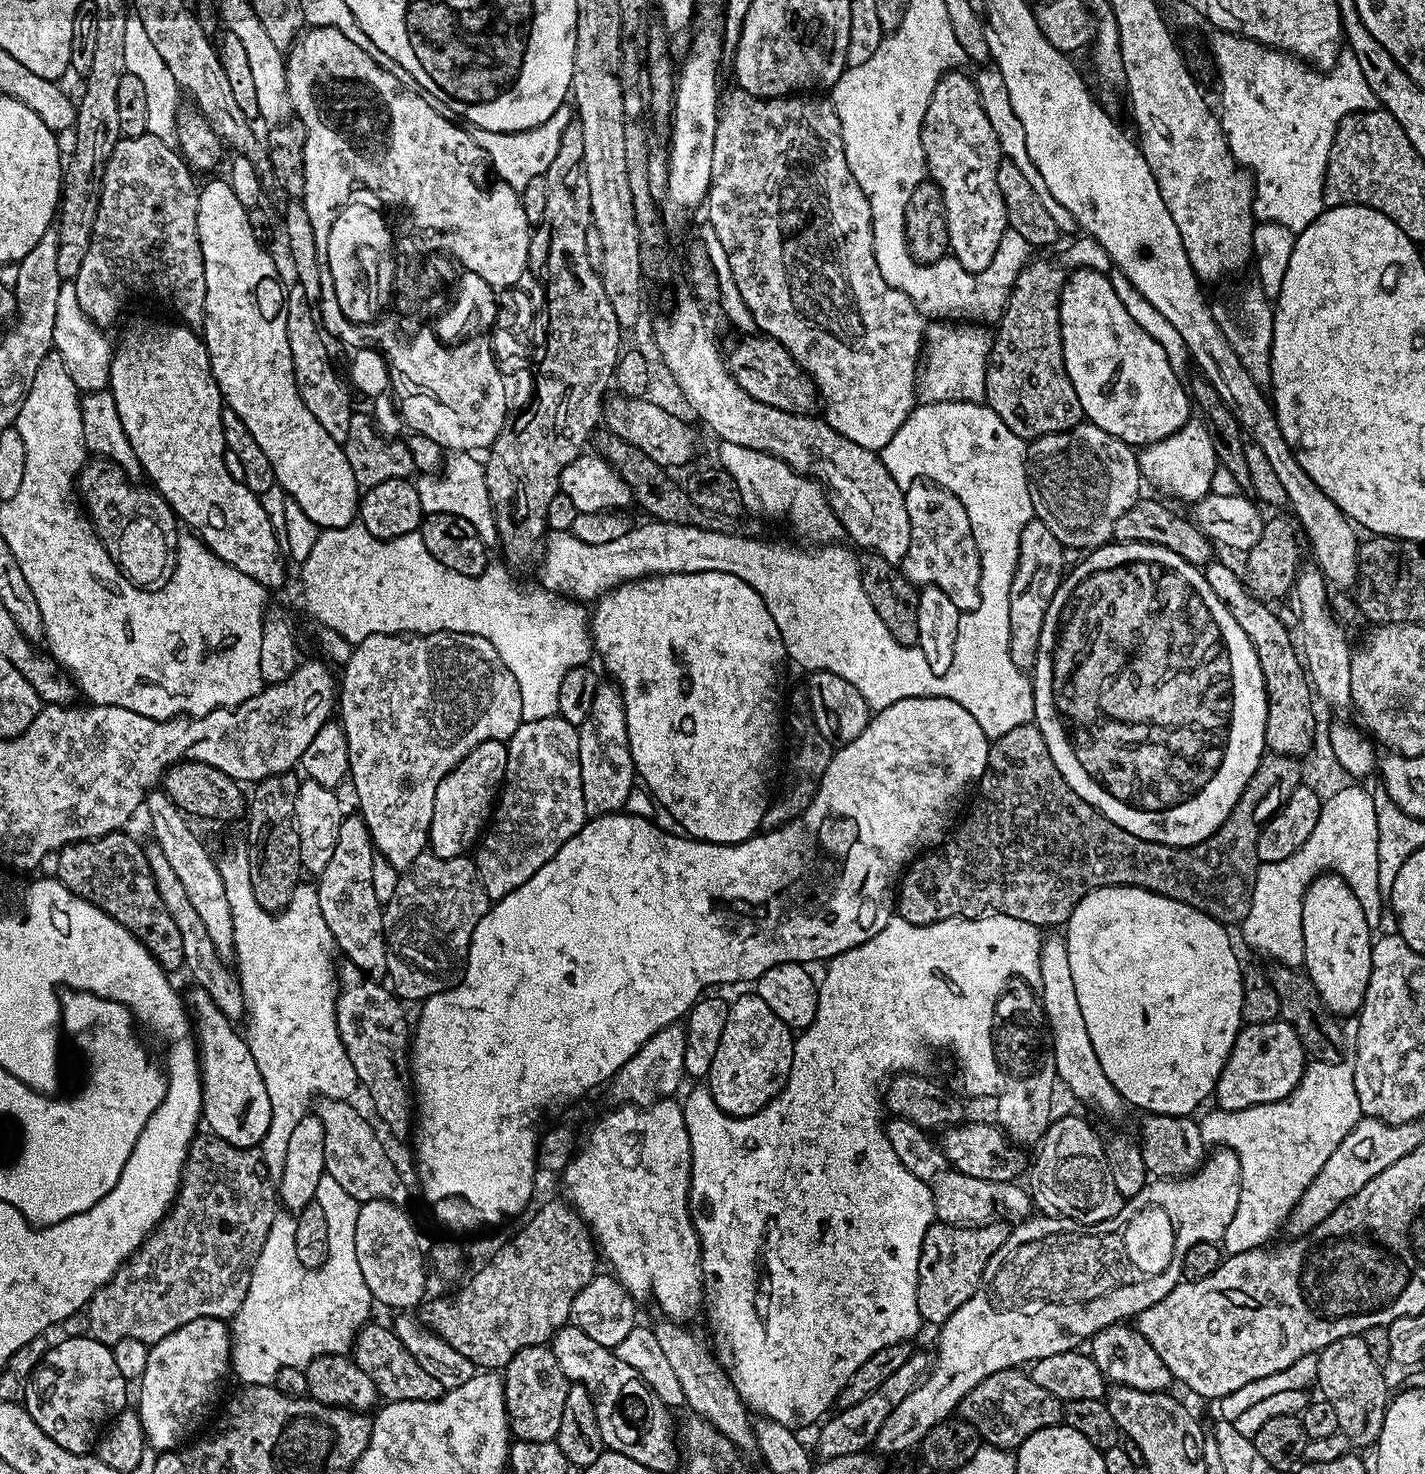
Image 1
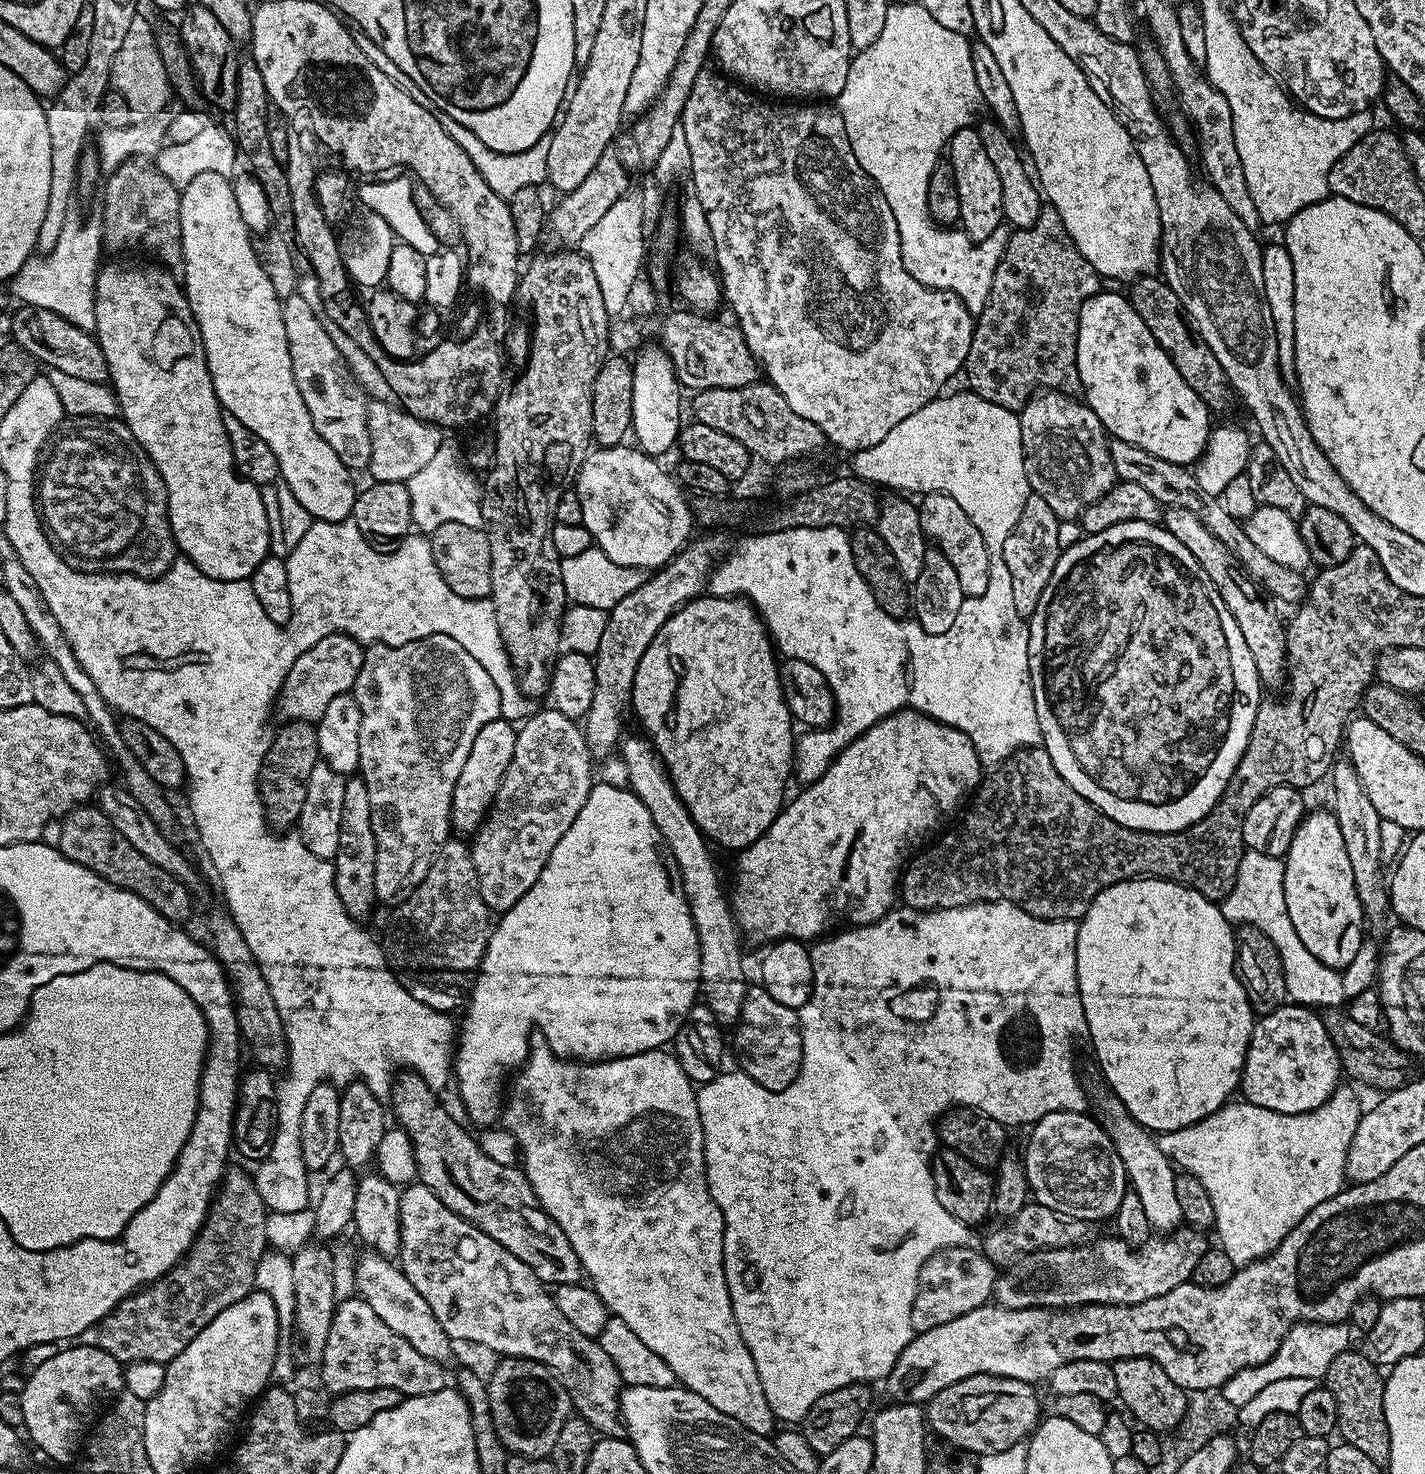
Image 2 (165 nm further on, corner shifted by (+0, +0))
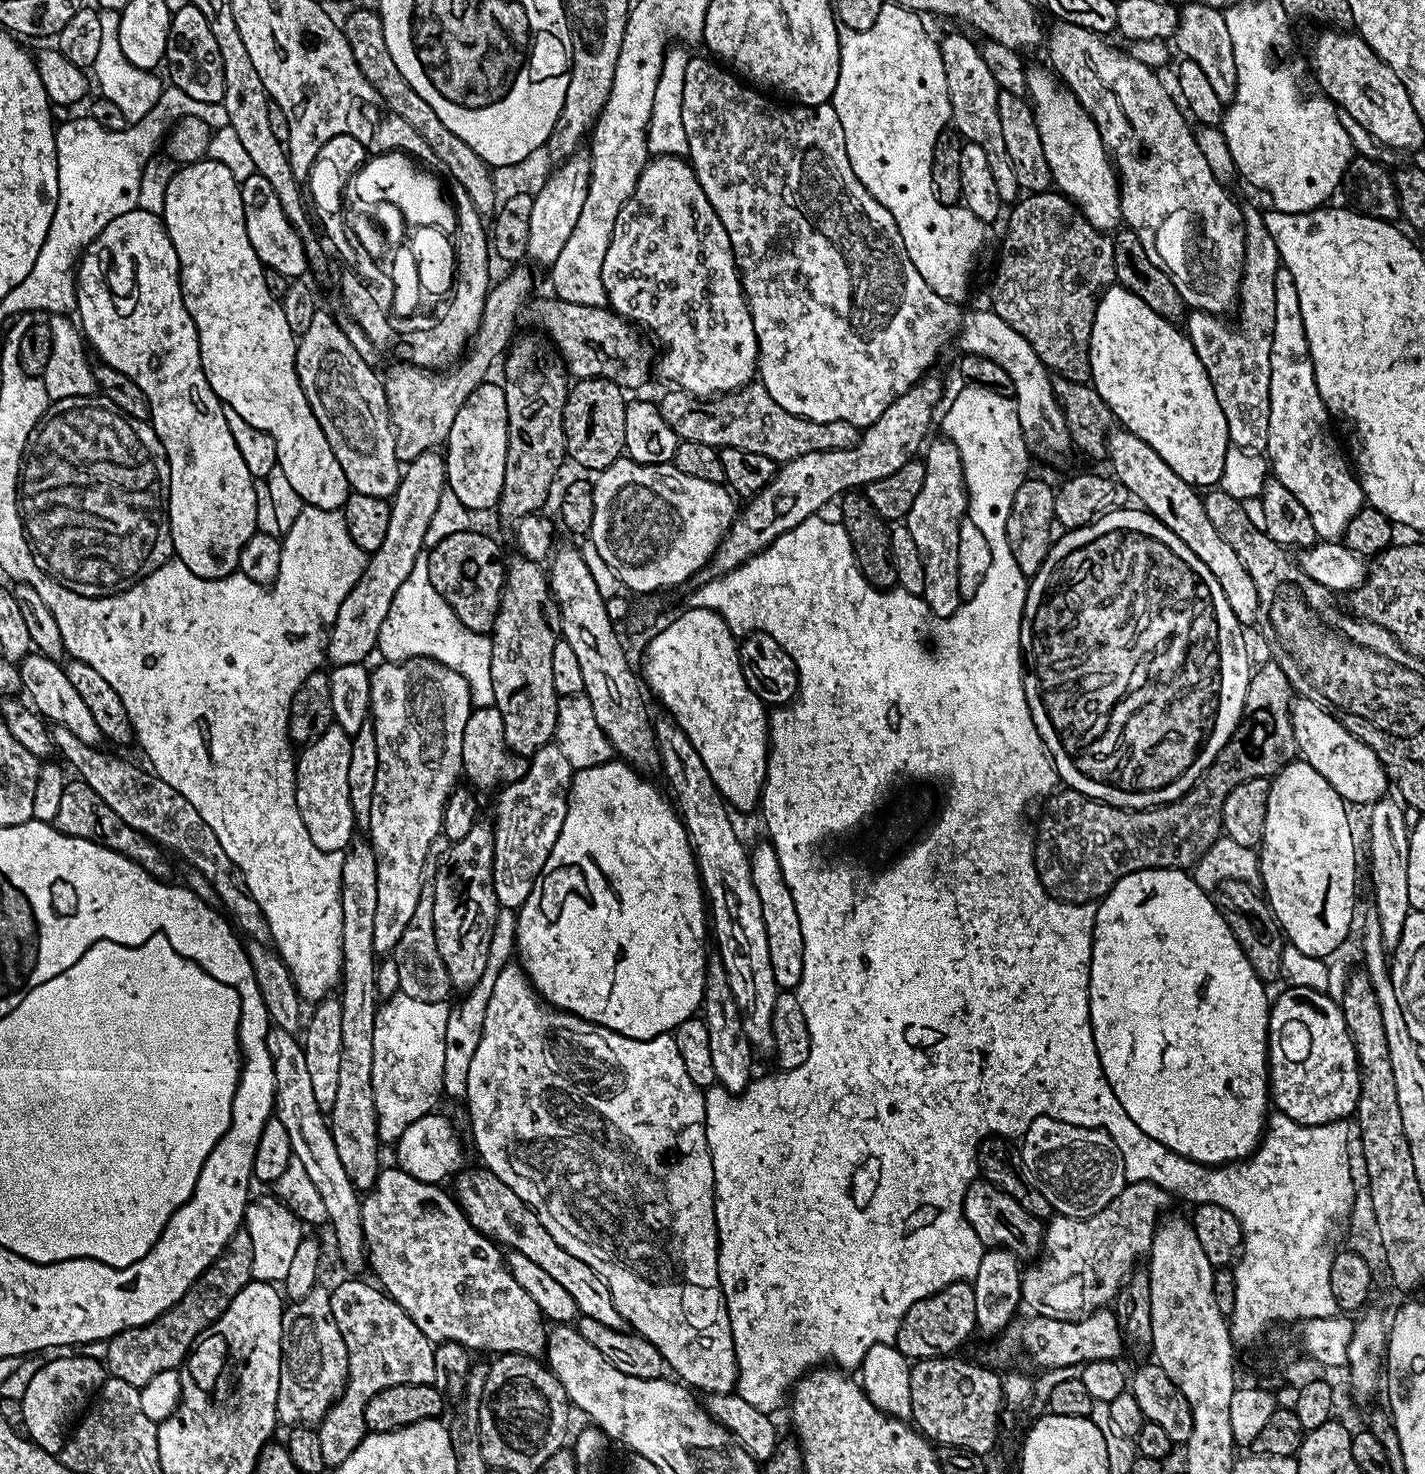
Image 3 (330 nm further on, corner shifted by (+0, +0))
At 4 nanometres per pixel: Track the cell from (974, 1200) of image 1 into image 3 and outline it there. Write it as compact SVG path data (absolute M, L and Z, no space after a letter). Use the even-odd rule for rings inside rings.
M1150 1182L1125 1183L1118 1198L1098 1214L1084 1220L1053 1215L1044 1229L1038 1262L1025 1267L1020 1278L1023 1307L1037 1316L1081 1320L1083 1316L1111 1305L1120 1287L1137 1267L1136 1259L1147 1257L1152 1249L1158 1217L1169 1211L1168 1200L1170 1193Z

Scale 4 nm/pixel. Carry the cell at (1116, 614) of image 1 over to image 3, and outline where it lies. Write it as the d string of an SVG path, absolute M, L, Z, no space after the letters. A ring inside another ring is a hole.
M1139 506L1119 508L1102 518L1098 518L1092 524L1065 531L1063 535L1064 537L1061 540L1059 537L1052 547L1049 548L1042 566L1036 571L1036 575L1031 577L1028 593L1026 594L1026 602L1024 603L1022 622L1020 623L1020 650L1022 653L1022 664L1026 669L1023 673L1024 693L1026 694L1026 702L1030 706L1030 714L1032 715L1034 726L1042 738L1044 748L1049 756L1052 757L1052 765L1056 767L1057 777L1063 783L1065 780L1068 783L1065 785L1071 791L1081 792L1083 796L1088 796L1092 800L1101 800L1104 804L1112 804L1115 808L1156 808L1159 804L1169 804L1175 800L1181 800L1197 784L1200 780L1200 775L1216 761L1222 746L1226 746L1226 742L1234 734L1234 730L1240 725L1240 719L1244 716L1246 690L1254 671L1254 664L1250 659L1250 649L1246 643L1245 629L1238 622L1238 618L1234 618L1234 610L1230 610L1230 602L1226 602L1226 594L1222 594L1222 586L1218 586L1218 578L1214 578L1214 574L1210 574L1209 568L1202 563L1202 558L1195 556L1194 550L1190 550L1190 546L1186 546L1186 542L1182 542L1182 538L1178 538L1178 534L1174 534L1166 526L1162 526L1162 522L1155 520L1143 508Z

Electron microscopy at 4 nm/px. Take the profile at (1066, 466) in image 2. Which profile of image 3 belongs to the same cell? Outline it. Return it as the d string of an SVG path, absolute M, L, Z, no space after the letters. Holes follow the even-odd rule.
M693 55L686 66L685 81L682 93L682 121L686 128L686 138L689 139L689 150L687 159L692 169L696 171L698 182L710 198L710 206L718 214L722 226L726 226L726 234L730 238L732 253L736 259L736 268L740 271L740 285L744 288L744 297L748 299L748 313L754 322L754 334L758 338L758 380L764 385L764 389L786 410L795 416L801 416L807 420L813 420L819 424L826 422L850 422L855 428L865 429L872 425L875 420L882 418L882 410L894 402L906 390L914 387L918 381L924 379L928 368L940 356L940 351L952 340L952 335L960 328L960 352L973 356L985 356L990 358L1006 374L1010 374L1012 391L1018 410L1018 426L1022 426L1024 441L1029 453L1033 457L1045 456L1052 460L1055 456L1064 456L1073 447L1070 430L1067 429L1064 411L1060 409L1058 398L1054 394L1052 385L1053 377L1048 367L1034 354L1034 346L1014 330L1014 326L1006 326L1002 318L991 310L985 312L968 312L963 316L960 313L959 303L942 298L926 286L926 278L914 270L914 262L910 262L910 254L906 254L906 246L902 246L902 234L898 234L898 222L858 182L858 174L850 166L850 158L846 154L842 126L838 122L838 114L832 109L831 103L820 104L817 108L805 108L803 106L788 106L783 108L780 104L771 104L769 97L763 91L741 82L727 67L721 66L715 59L703 60L700 56Z

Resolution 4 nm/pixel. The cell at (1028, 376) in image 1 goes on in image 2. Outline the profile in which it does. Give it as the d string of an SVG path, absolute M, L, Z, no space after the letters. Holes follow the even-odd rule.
M1045 203L1038 214L1038 222L1034 222L1034 226L1029 228L1015 229L1009 235L1008 245L1002 254L1002 258L998 262L998 266L994 270L994 282L990 286L990 294L988 301L982 311L975 317L974 327L972 330L972 341L970 342L970 354L964 359L963 375L968 375L967 387L976 395L986 398L986 402L994 402L1003 408L1009 408L1010 411L1019 413L1020 409L1025 408L1028 401L1033 399L1041 390L1051 390L1061 392L1067 396L1079 397L1082 389L1080 386L1080 375L1078 374L1078 358L1076 357L1076 343L1078 342L1078 326L1080 325L1080 311L1084 303L1089 298L1101 291L1102 277L1096 273L1094 266L1090 266L1090 262L1086 262L1086 258L1082 258L1082 254L1078 250L1078 246L1070 238L1070 234L1066 230L1066 226L1062 222L1062 218L1058 214L1058 210L1054 210L1054 206Z

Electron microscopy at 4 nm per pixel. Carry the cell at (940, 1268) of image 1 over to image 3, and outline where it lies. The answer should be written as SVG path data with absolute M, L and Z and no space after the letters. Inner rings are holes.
M955 1280L950 1286L938 1290L934 1295L922 1298L906 1310L900 1320L900 1329L894 1341L910 1362L929 1360L935 1356L959 1353L960 1347L976 1332L974 1318L974 1290L971 1283Z

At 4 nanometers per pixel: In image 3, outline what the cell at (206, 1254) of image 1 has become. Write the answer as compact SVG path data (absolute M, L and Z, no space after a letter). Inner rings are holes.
M241 1230L233 1234L222 1254L218 1254L216 1261L198 1277L190 1290L186 1290L186 1294L182 1294L180 1301L170 1311L141 1328L123 1328L107 1341L107 1375L122 1378L122 1382L130 1382L130 1386L140 1389L150 1382L150 1378L154 1378L154 1374L162 1374L162 1370L171 1368L179 1369L187 1361L196 1341L224 1313L226 1306L234 1302L234 1294L238 1294L242 1286L253 1280L253 1270L254 1249L250 1234Z

